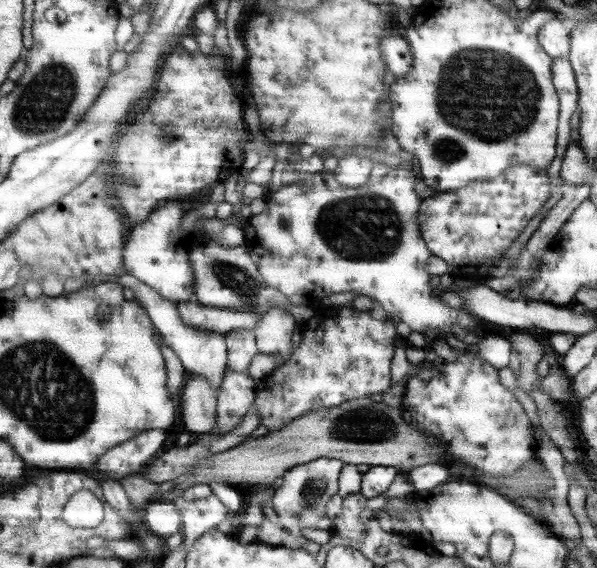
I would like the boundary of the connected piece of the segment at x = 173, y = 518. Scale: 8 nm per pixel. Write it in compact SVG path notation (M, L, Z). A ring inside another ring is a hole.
M150 500L142 511L148 528L158 537L170 537L183 529L182 513L173 502Z

